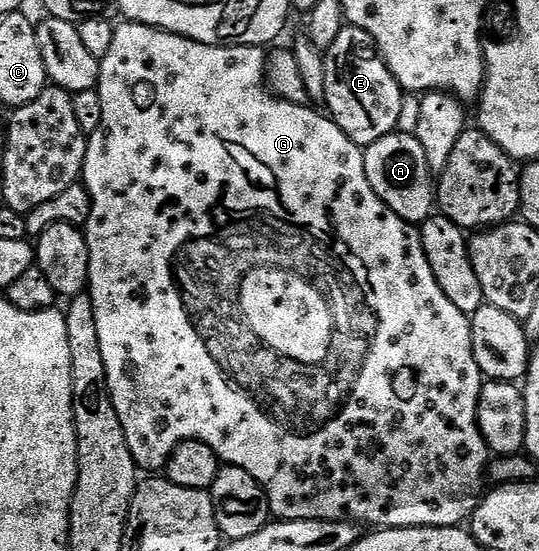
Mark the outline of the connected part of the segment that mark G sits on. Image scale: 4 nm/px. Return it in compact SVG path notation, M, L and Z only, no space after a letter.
M122 21L122 24L121 24L121 23L120 23L120 22L119 22L119 23L118 23L118 24L117 24L117 26L115 26L115 29L114 29L114 36L113 36L113 37L112 37L112 46L110 46L110 47L109 47L109 48L108 48L108 53L107 53L107 54L106 54L106 56L105 56L105 57L103 57L103 59L101 59L101 61L100 61L100 66L99 66L99 69L98 69L98 85L97 85L97 88L96 88L96 90L97 90L97 93L98 93L98 96L99 96L99 97L100 97L100 105L101 105L101 106L102 106L102 108L103 108L103 109L104 109L104 113L103 113L103 115L101 115L101 117L100 117L100 129L96 129L96 130L95 130L95 131L92 131L92 132L89 132L89 135L88 135L88 146L87 146L87 148L86 148L86 163L85 163L85 164L84 164L84 166L82 166L82 179L83 179L83 180L84 180L84 181L85 181L85 184L86 184L86 187L87 187L87 190L88 190L88 191L89 191L89 193L90 193L90 200L91 200L91 201L92 201L92 209L91 209L91 210L90 210L90 216L89 216L89 217L88 217L88 221L87 221L87 222L86 222L86 223L85 223L85 225L84 225L84 234L85 234L85 237L86 237L86 244L87 244L87 245L88 245L88 253L89 253L89 254L90 254L90 260L89 260L89 261L88 261L88 269L89 269L89 270L90 270L90 282L89 282L89 284L88 284L88 294L89 294L89 297L90 297L90 300L91 300L91 301L92 301L92 309L93 309L93 310L94 310L94 312L95 312L95 313L96 313L96 334L98 334L98 336L100 336L100 353L104 353L104 369L105 369L105 370L106 370L106 372L107 372L107 373L108 373L108 389L109 389L109 390L110 390L110 396L111 396L111 397L112 397L112 405L113 405L113 406L114 406L114 408L115 408L115 409L116 409L116 417L120 417L120 425L121 425L121 426L122 426L122 428L123 428L123 429L124 429L124 437L125 437L125 438L126 438L126 440L127 440L127 441L128 441L128 449L129 449L129 450L130 450L130 452L131 452L131 453L132 453L132 457L133 457L133 458L134 458L134 459L135 459L135 460L136 460L136 462L137 462L137 463L138 463L138 465L139 465L139 468L141 468L141 470L142 470L142 471L143 471L143 472L146 472L146 471L150 471L150 472L146 472L146 473L158 473L158 472L161 472L161 471L162 471L162 470L163 470L163 468L165 468L165 466L166 466L166 464L167 464L167 463L169 463L169 461L170 461L170 458L171 458L171 457L172 457L172 453L173 453L173 452L174 452L174 450L176 450L176 449L177 449L177 448L178 448L178 447L179 447L179 445L181 445L181 443L182 443L182 442L184 442L184 440L185 440L185 439L199 439L199 440L200 440L200 441L204 441L204 442L205 442L205 443L207 443L207 445L208 445L208 446L209 446L209 447L211 447L211 449L213 449L213 450L214 450L214 452L215 452L215 453L216 453L216 454L218 454L218 458L219 458L219 460L221 460L221 462L222 462L222 463L223 463L223 464L226 464L226 465L229 465L229 466L232 466L232 467L239 467L239 468L240 468L240 469L244 469L244 470L245 470L245 471L247 471L247 472L248 472L248 473L252 473L252 477L256 477L256 481L257 481L257 482L258 482L258 483L261 483L261 485L262 485L262 487L263 487L263 488L264 488L264 490L265 490L265 491L266 491L266 496L267 496L267 497L268 497L268 501L269 501L269 502L270 502L270 509L271 509L271 512L272 512L272 515L273 515L273 518L274 518L274 519L275 519L275 520L280 520L280 519L348 519L348 520L350 520L350 522L352 522L352 523L356 523L356 524L359 524L359 525L365 525L365 523L367 523L367 525L368 525L368 526L370 526L370 527L367 527L367 528L370 528L370 529L389 529L389 528L391 528L391 527L457 527L457 526L459 526L459 525L462 525L462 524L465 524L465 523L466 523L466 522L467 522L467 520L469 520L469 518L470 518L470 516L471 516L471 515L473 515L473 513L474 513L474 510L475 510L475 509L477 509L477 508L478 508L478 504L479 504L479 502L480 502L480 500L481 500L481 498L482 498L482 496L483 496L483 494L484 494L484 486L483 486L483 487L482 487L482 471L483 471L483 475L484 475L484 472L485 472L485 471L486 471L486 470L487 470L487 467L488 467L488 458L487 458L487 459L486 459L486 455L487 455L487 456L488 456L488 448L487 448L487 446L486 446L486 442L485 442L485 441L484 441L484 437L483 437L483 436L482 436L482 434L481 434L481 433L480 433L480 429L479 429L479 428L478 428L478 402L479 402L479 401L480 401L480 393L481 393L481 392L482 392L482 385L483 385L483 382L484 382L484 376L483 376L483 373L482 373L482 370L481 370L481 369L480 369L480 368L479 368L479 367L478 367L478 366L477 366L477 365L476 365L476 357L475 357L475 356L474 356L474 350L473 350L473 349L472 349L472 333L471 333L471 332L470 332L470 319L469 319L469 318L468 318L468 316L467 316L467 315L465 315L465 314L464 314L464 313L463 313L463 312L462 312L462 311L461 311L461 310L460 310L460 309L456 309L456 305L452 305L452 301L448 301L448 297L444 297L444 289L440 289L440 285L439 285L439 284L438 284L438 282L437 282L437 281L436 281L436 277L435 277L435 276L434 276L434 274L433 274L433 273L432 273L432 265L428 265L428 257L427 257L427 256L426 256L426 254L425 254L425 253L424 253L424 245L423 245L423 244L422 244L422 237L421 237L421 234L419 234L419 232L418 232L418 231L417 231L417 230L415 230L415 228L414 228L414 227L413 227L413 226L411 226L411 224L409 224L409 223L406 223L406 222L404 222L404 220L402 220L402 219L401 219L401 217L400 217L400 216L398 216L398 215L397 215L397 214L396 214L396 213L392 213L392 209L388 209L388 205L384 205L384 201L380 201L380 197L376 197L376 193L375 193L375 192L374 192L374 190L373 190L373 189L372 189L372 185L371 185L371 184L370 184L370 182L369 182L369 181L368 181L368 173L364 173L364 157L363 157L363 156L362 156L362 152L363 152L363 148L361 148L361 147L358 147L358 146L357 146L357 145L356 145L356 144L354 144L354 143L353 143L353 141L351 141L351 139L349 139L349 137L347 137L347 136L346 136L346 135L345 135L345 134L344 134L344 132L342 132L342 130L340 130L340 129L339 129L339 127L337 127L337 125L335 125L335 123L334 123L334 120L333 120L333 119L331 119L331 118L330 118L330 116L329 116L329 114L326 114L326 113L323 113L323 112L322 112L322 111L321 111L321 110L319 110L319 111L320 111L320 112L318 112L318 111L313 111L313 109L312 109L312 108L314 108L314 107L313 107L313 106L310 106L310 105L303 105L303 104L300 104L300 103L289 103L289 101L288 101L288 100L286 100L286 99L282 99L282 98L279 98L279 97L278 97L278 95L276 95L276 94L275 94L275 93L274 93L274 91L272 91L272 90L271 90L271 88L270 88L270 87L269 87L269 86L268 86L268 55L267 55L267 52L266 52L266 51L265 51L265 50L263 50L263 48L262 48L262 47L217 47L217 46L216 46L216 45L204 45L204 44L203 44L203 43L197 43L197 42L196 42L196 41L192 41L192 40L191 40L191 39L189 39L189 38L188 38L188 37L180 37L180 36L179 36L179 35L177 35L177 34L176 34L176 33L172 33L172 32L171 32L171 31L161 31L161 29L160 29L160 28L158 28L158 27L149 27L149 26L148 26L148 25L144 25L144 24L143 24L143 23L131 23L131 22L129 22L129 21Z

